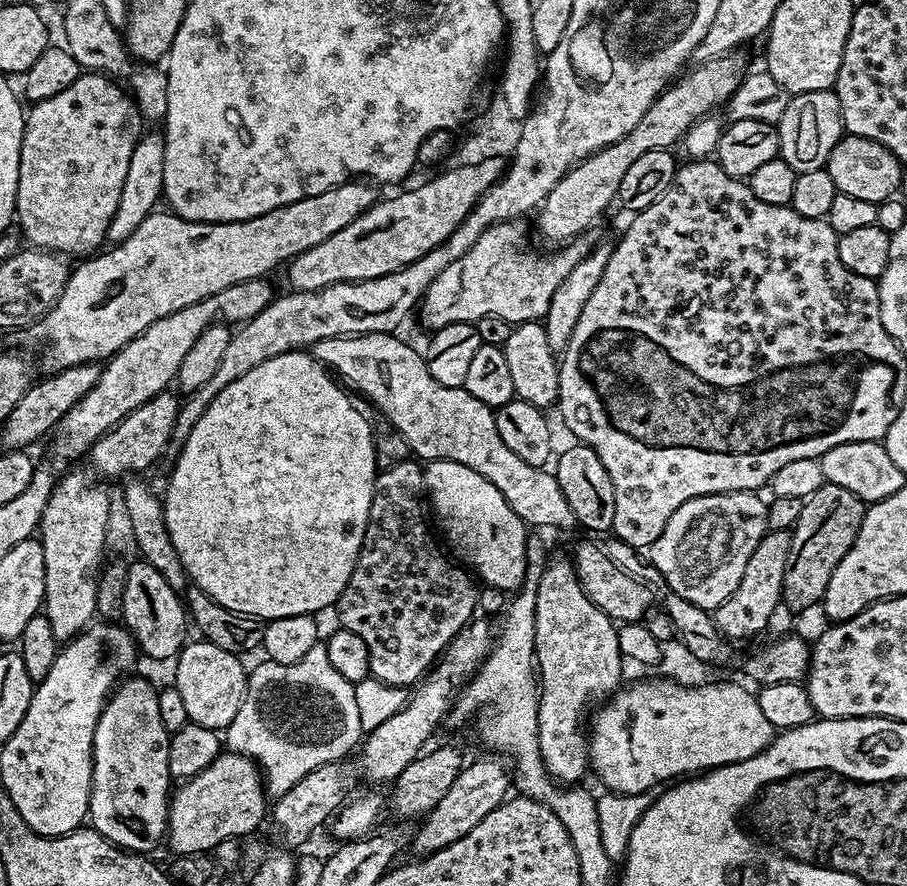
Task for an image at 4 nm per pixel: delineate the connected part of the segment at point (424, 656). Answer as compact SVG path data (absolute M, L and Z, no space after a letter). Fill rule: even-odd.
M409 458L398 462L398 466L390 466L389 468L377 471L374 490L372 491L372 501L370 502L370 514L368 515L366 534L362 538L360 553L356 559L354 570L350 574L350 582L346 582L342 594L336 600L334 612L340 615L340 621L338 621L339 627L346 630L354 630L354 634L358 634L358 638L362 638L362 642L366 642L366 650L370 658L370 666L368 667L370 676L376 680L380 680L384 684L388 684L390 687L403 689L415 685L435 665L438 657L447 648L450 641L477 615L477 581L467 567L461 566L449 555L445 545L442 543L441 537L434 531L434 520L430 515L430 505L424 490L424 468L415 459Z

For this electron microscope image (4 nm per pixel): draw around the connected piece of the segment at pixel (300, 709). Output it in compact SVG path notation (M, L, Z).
M323 643L314 646L306 658L298 662L283 664L265 659L264 664L254 667L248 673L248 689L234 722L226 729L227 751L240 756L249 756L255 760L263 779L266 781L266 792L275 798L286 794L294 782L302 782L310 770L318 770L323 764L335 764L345 759L348 751L361 743L362 731L359 726L355 684L351 684L334 666L330 666L330 654L326 654Z

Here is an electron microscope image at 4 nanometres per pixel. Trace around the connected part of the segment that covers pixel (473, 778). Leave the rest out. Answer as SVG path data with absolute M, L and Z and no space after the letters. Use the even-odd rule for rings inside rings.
M488 755L490 756L484 756L473 764L472 761L465 763L460 769L458 778L454 778L450 790L446 790L442 802L438 802L438 806L434 806L434 810L428 812L426 819L421 823L425 824L420 829L415 829L410 845L411 851L427 854L450 846L450 842L458 842L458 838L462 838L462 834L470 834L470 830L474 830L474 826L478 826L478 822L482 822L482 818L490 814L490 810L499 808L504 803L509 795L508 786L510 790L510 768L508 764L506 766L499 760L499 755Z

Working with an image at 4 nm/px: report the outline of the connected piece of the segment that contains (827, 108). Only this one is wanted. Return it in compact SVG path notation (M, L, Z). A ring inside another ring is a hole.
M835 91L795 93L776 124L776 133L780 139L779 159L785 160L797 174L825 167L830 150L834 150L841 136L845 135L842 110Z

